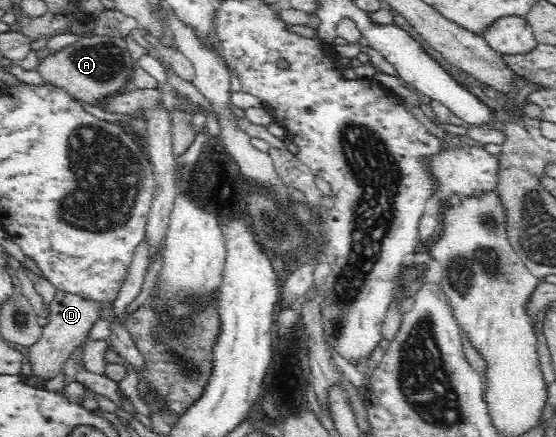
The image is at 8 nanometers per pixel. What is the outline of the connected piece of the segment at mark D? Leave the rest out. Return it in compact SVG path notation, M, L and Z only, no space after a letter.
M56 288L52 300L48 302L48 322L44 326L40 326L41 336L38 341L32 342L32 345L28 346L27 358L29 359L27 360L33 368L32 376L39 380L46 380L58 371L62 371L64 362L78 347L78 344L88 339L89 330L102 314L104 306L106 304L101 301L101 298L90 298Z

